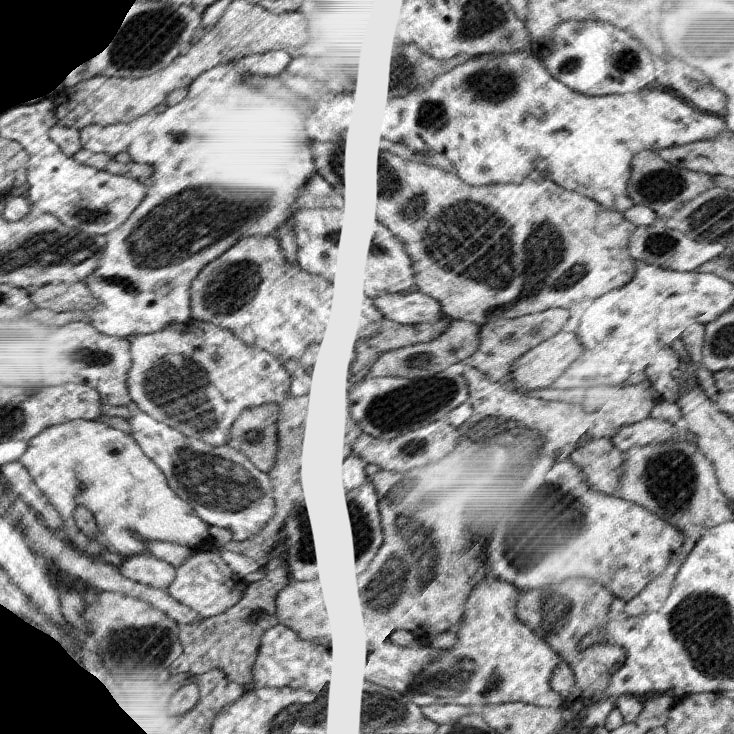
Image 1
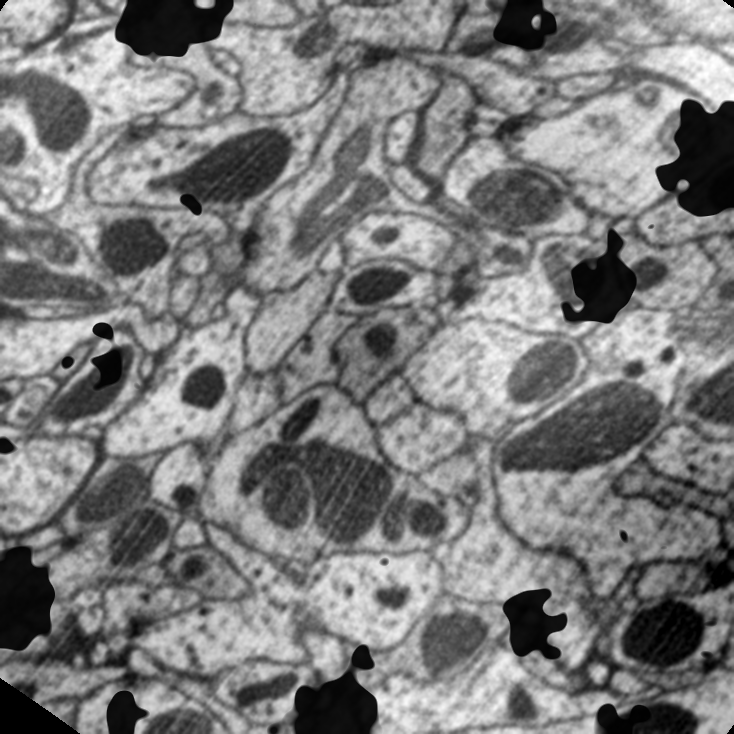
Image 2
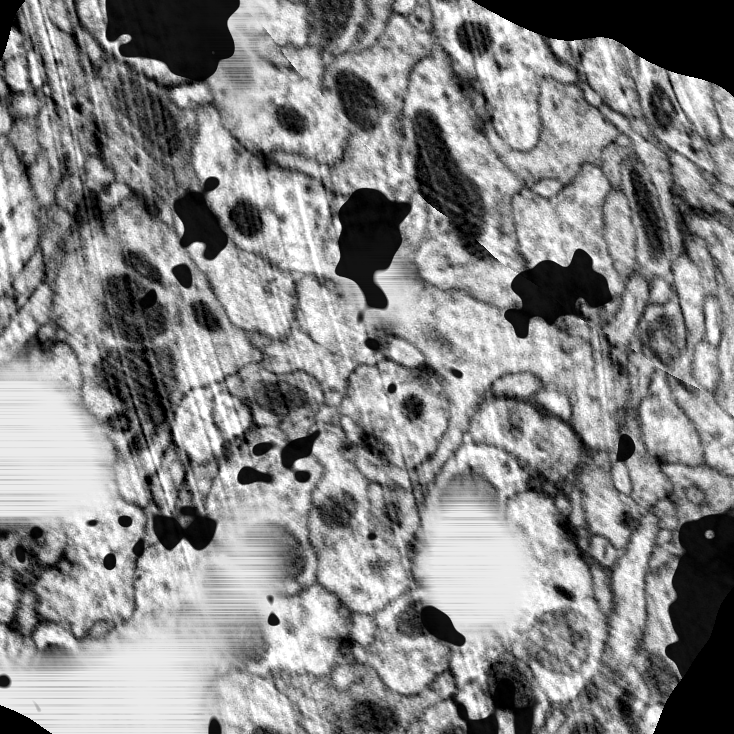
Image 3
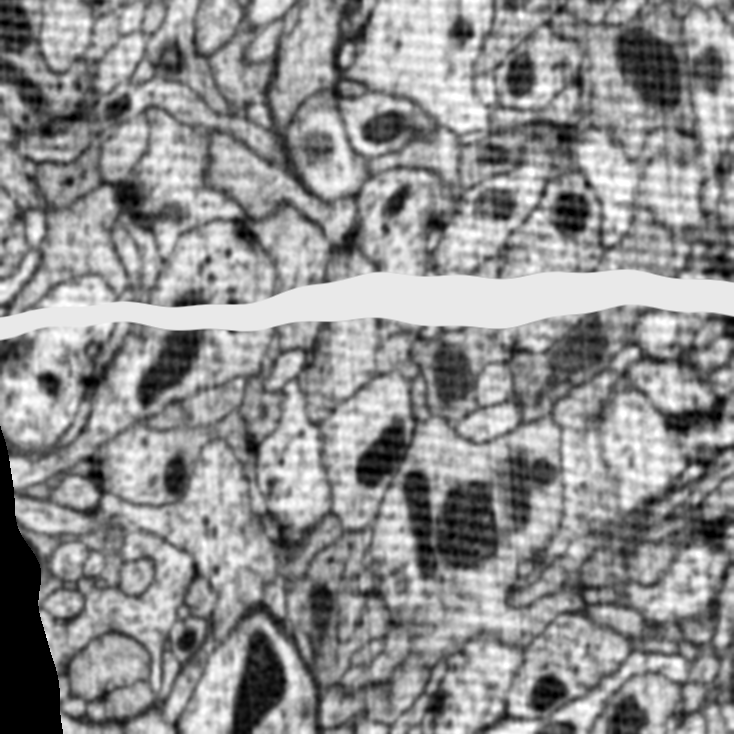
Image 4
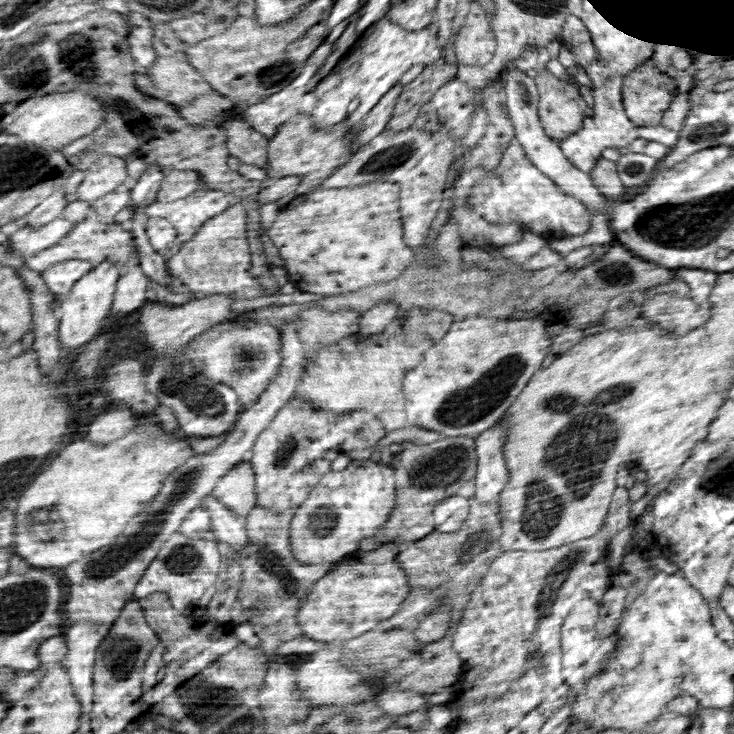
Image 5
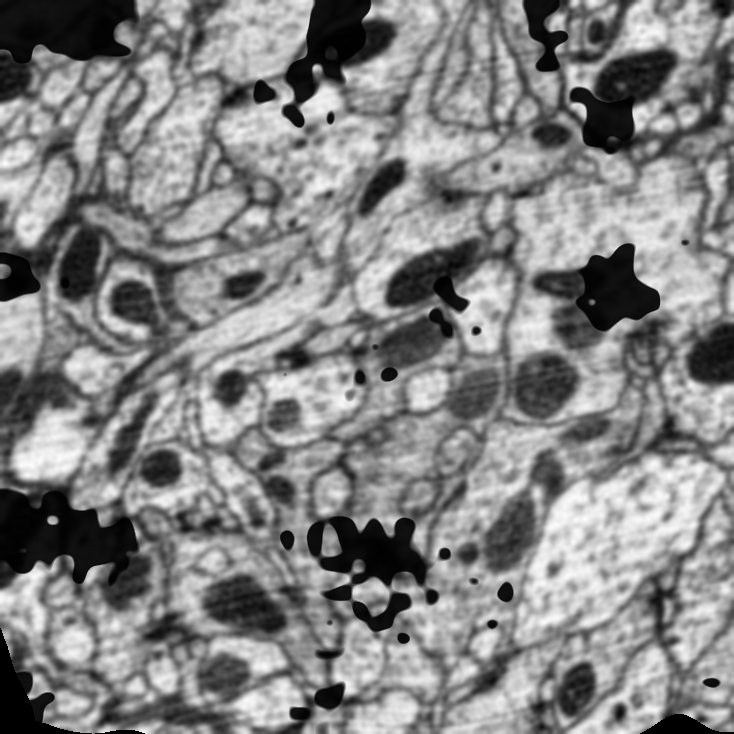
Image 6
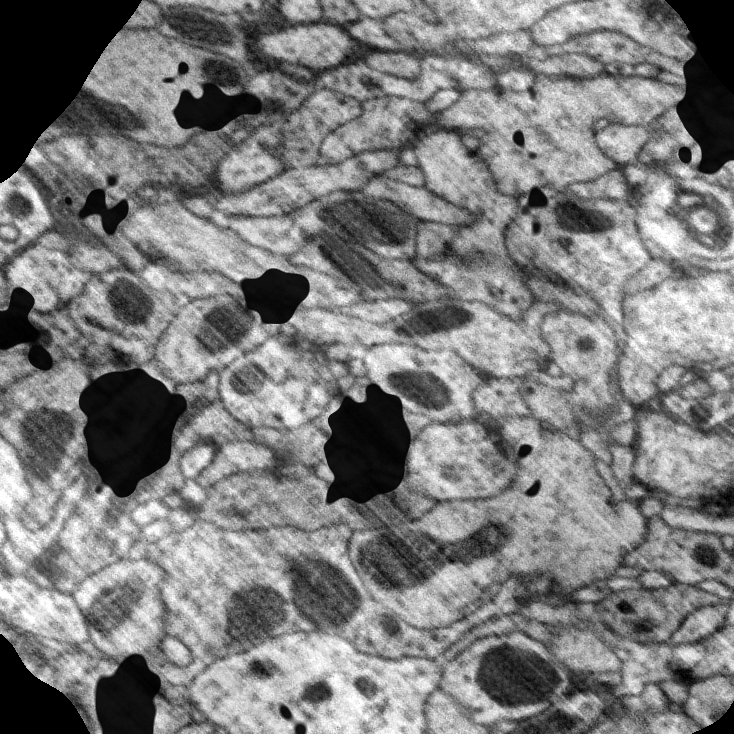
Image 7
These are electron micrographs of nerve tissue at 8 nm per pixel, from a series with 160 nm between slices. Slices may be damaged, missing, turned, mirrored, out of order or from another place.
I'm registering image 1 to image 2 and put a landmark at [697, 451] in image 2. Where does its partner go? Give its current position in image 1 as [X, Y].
[83, 203]

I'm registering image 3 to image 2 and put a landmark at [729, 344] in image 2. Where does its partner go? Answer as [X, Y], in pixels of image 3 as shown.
[326, 729]

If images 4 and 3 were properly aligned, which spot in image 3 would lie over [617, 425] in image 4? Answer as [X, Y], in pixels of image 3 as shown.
[118, 500]

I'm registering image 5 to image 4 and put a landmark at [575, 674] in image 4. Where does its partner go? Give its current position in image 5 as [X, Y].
[721, 508]

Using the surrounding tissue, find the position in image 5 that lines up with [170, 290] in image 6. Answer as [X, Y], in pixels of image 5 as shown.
[215, 359]

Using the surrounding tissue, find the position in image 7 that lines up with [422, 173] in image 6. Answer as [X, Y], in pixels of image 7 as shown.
[500, 337]

